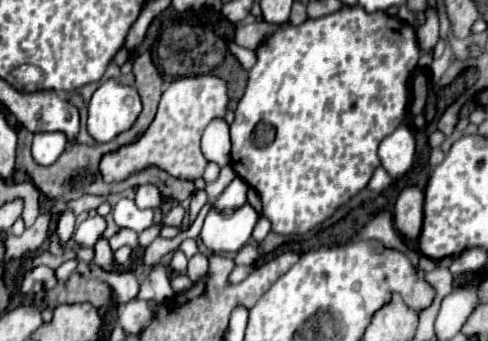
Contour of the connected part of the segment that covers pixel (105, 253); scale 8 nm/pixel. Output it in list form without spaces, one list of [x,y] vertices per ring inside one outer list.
[[[99,236],[99,240],[95,242],[95,264],[105,268],[105,270],[113,270],[113,252],[109,246],[109,240],[105,236]]]

